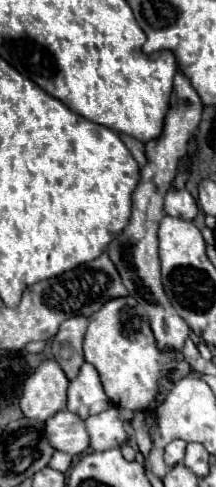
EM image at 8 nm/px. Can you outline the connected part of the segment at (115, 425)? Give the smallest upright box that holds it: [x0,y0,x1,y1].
[85,406,127,450]

